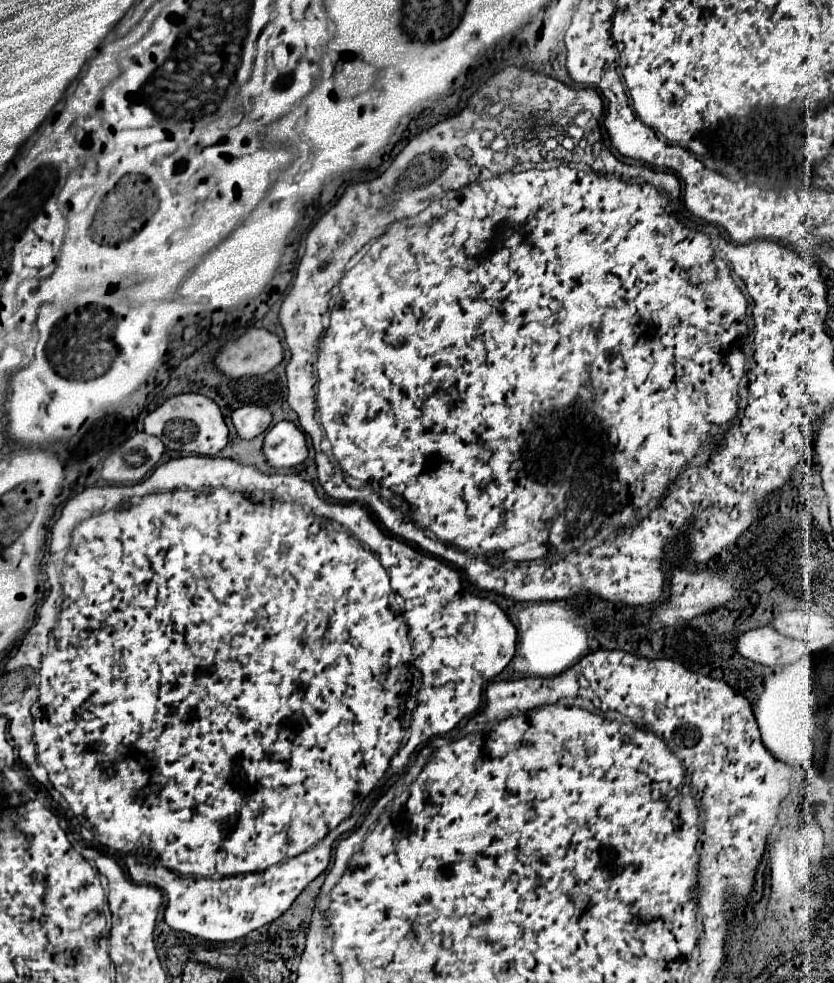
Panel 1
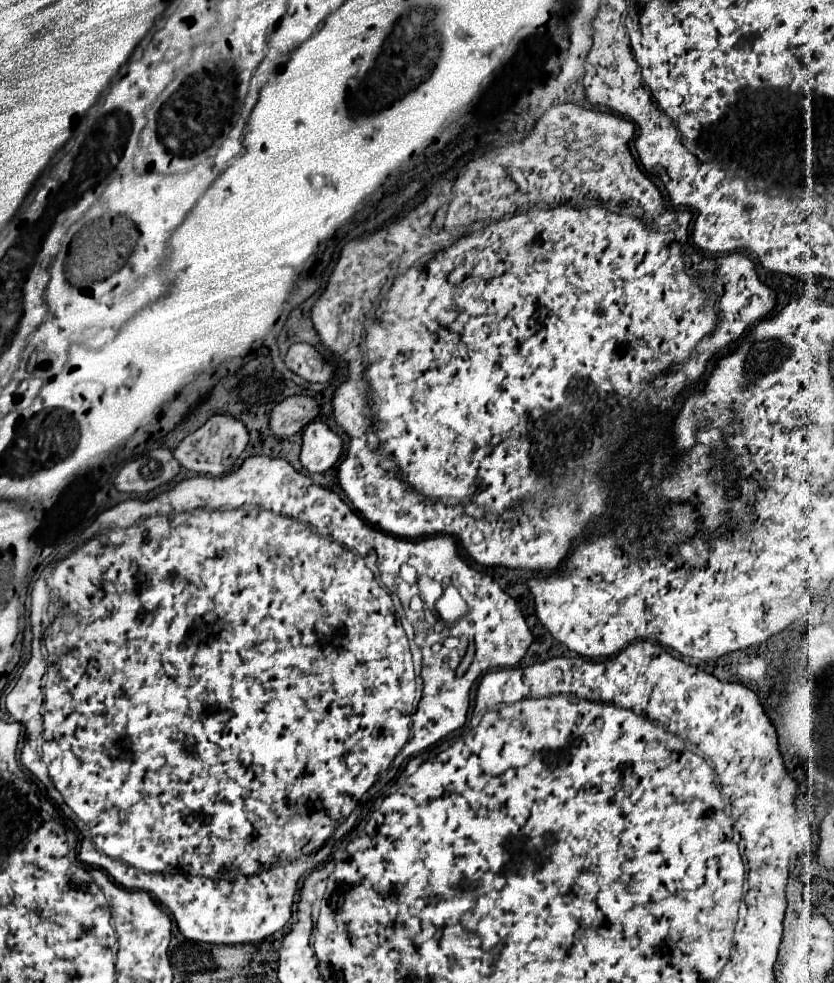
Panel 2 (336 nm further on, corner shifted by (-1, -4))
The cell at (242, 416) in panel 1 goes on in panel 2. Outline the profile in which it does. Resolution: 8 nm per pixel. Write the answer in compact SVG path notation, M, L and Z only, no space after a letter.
M289 396L269 414L269 430L277 438L287 438L303 430L319 414L319 404L307 396Z

